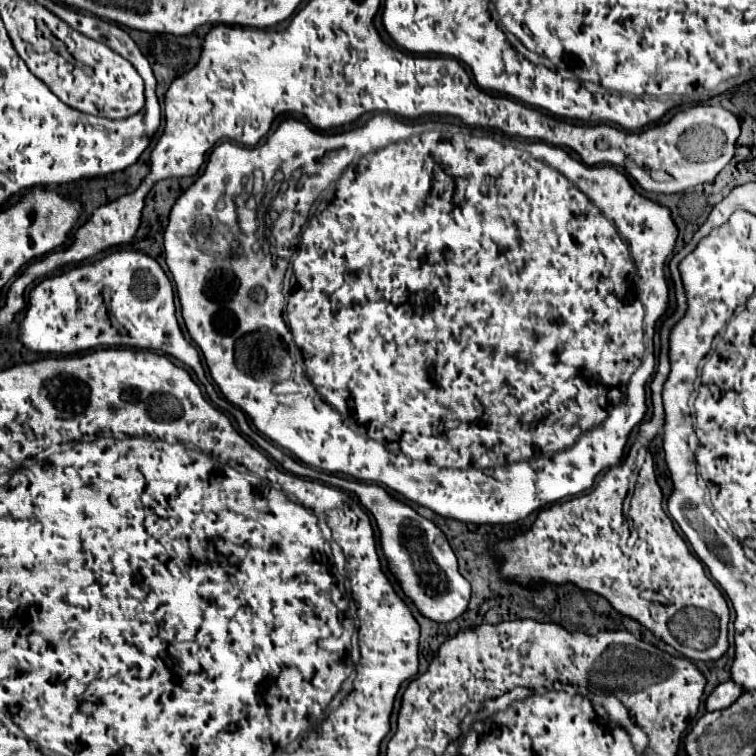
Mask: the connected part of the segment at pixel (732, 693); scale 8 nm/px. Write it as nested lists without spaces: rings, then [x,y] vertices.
[[[734,681],[720,683],[706,699],[706,711],[722,711],[730,703],[734,703],[740,695],[742,695],[742,689],[738,689],[738,685],[734,685]]]

